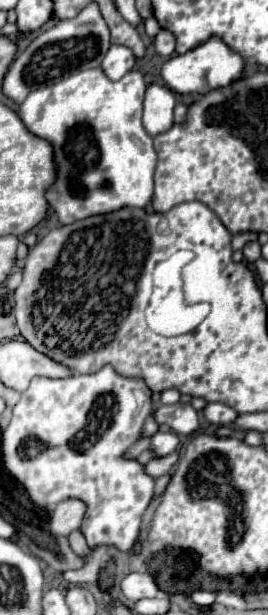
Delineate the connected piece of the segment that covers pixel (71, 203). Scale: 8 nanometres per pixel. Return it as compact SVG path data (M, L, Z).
M99 67L73 71L63 81L45 85L45 89L33 91L19 107L19 117L25 127L51 141L57 161L57 183L49 189L47 201L55 209L63 225L71 225L91 215L105 215L125 207L143 209L153 195L153 169L157 153L153 149L153 137L141 125L143 95L147 83L139 71L129 71L119 81L109 81Z

